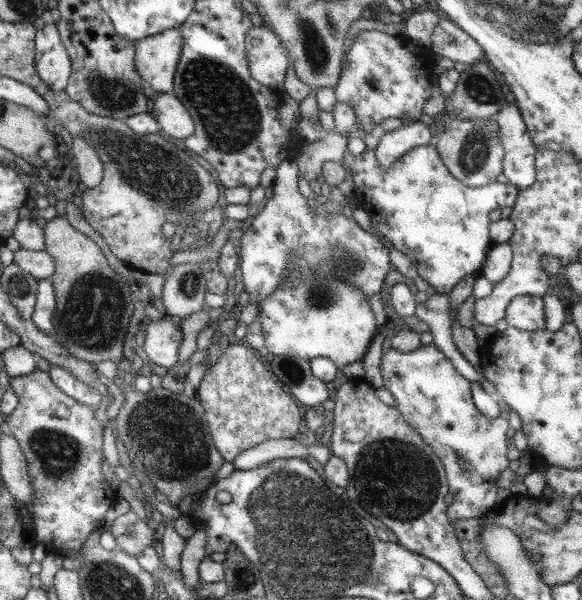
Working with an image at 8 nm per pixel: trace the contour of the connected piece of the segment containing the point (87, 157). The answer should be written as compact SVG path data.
M73 137L70 149L80 186L83 189L96 188L100 184L103 174L103 164L99 161L99 156L79 137Z

